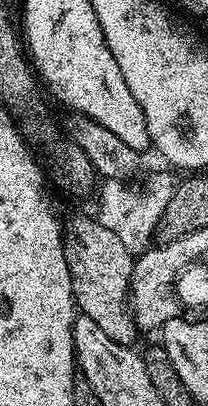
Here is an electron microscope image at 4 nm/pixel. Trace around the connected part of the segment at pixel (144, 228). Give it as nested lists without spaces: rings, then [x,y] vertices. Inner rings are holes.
[[[151,173],[144,179],[143,185],[131,184],[135,183],[128,183],[126,180],[104,180],[98,186],[100,209],[97,220],[109,227],[109,231],[113,231],[113,235],[117,235],[117,239],[121,239],[121,243],[125,243],[125,247],[130,249],[132,254],[138,255],[152,244],[151,236],[156,236],[165,203],[169,203],[176,182],[171,181],[167,173]]]

